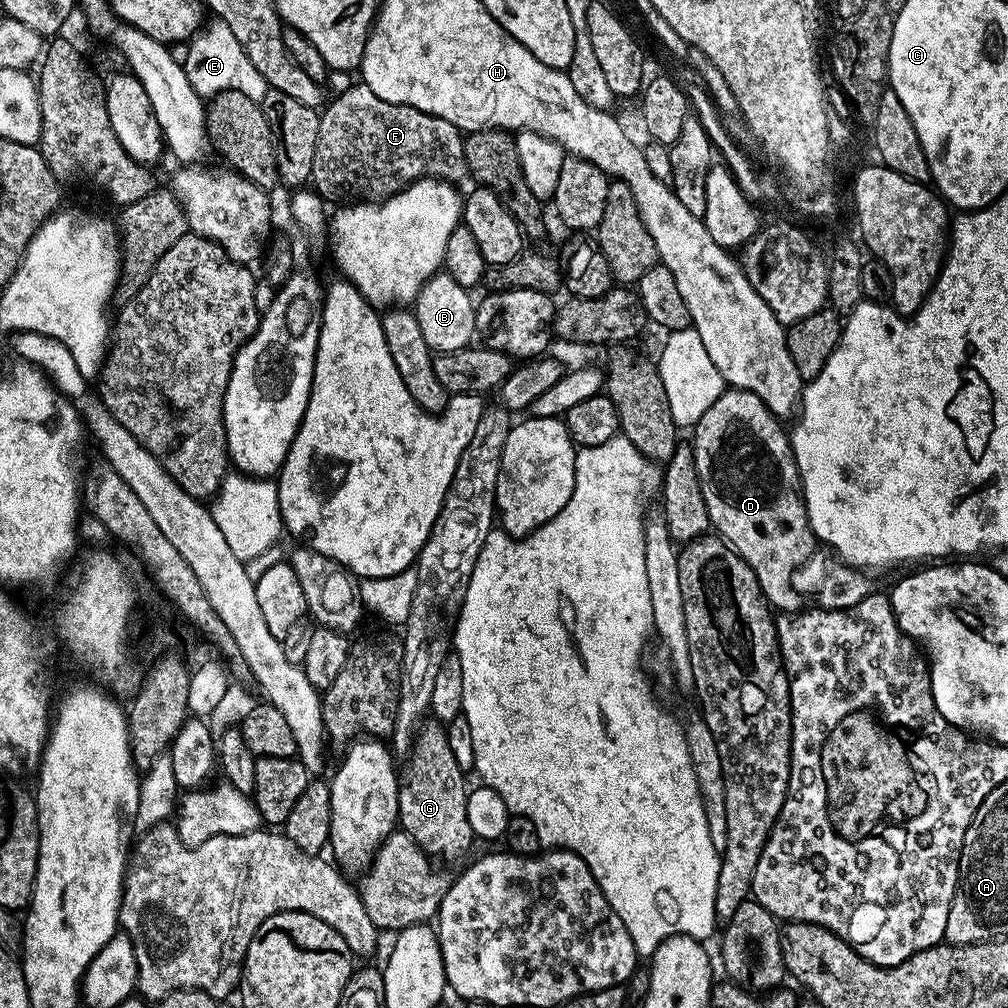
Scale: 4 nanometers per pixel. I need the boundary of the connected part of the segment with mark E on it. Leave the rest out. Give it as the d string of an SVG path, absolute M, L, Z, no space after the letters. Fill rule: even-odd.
M218 18L211 21L207 26L201 27L200 31L192 37L187 45L188 53L182 56L182 63L186 74L190 78L190 86L201 98L211 98L219 92L226 90L238 90L246 94L246 98L260 102L268 92L268 83L254 70L246 50L242 50L242 42L230 34L230 26Z

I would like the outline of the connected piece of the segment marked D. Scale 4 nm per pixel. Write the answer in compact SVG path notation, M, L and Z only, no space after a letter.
M729 387L702 414L694 427L696 437L691 437L690 443L696 456L698 478L702 482L711 527L752 567L769 605L781 613L795 614L801 611L802 604L799 590L792 585L792 575L811 558L814 537L808 524L800 471L796 468L790 436L780 424L783 423L768 409L766 402L758 398L758 394Z

